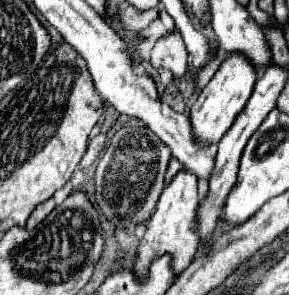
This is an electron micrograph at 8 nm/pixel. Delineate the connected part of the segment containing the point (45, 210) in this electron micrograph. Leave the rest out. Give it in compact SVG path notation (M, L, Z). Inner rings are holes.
M49 199L49 201L37 205L35 211L31 213L31 217L27 219L27 229L35 229L35 227L53 211L53 207L55 207L55 201L53 201L53 199Z

